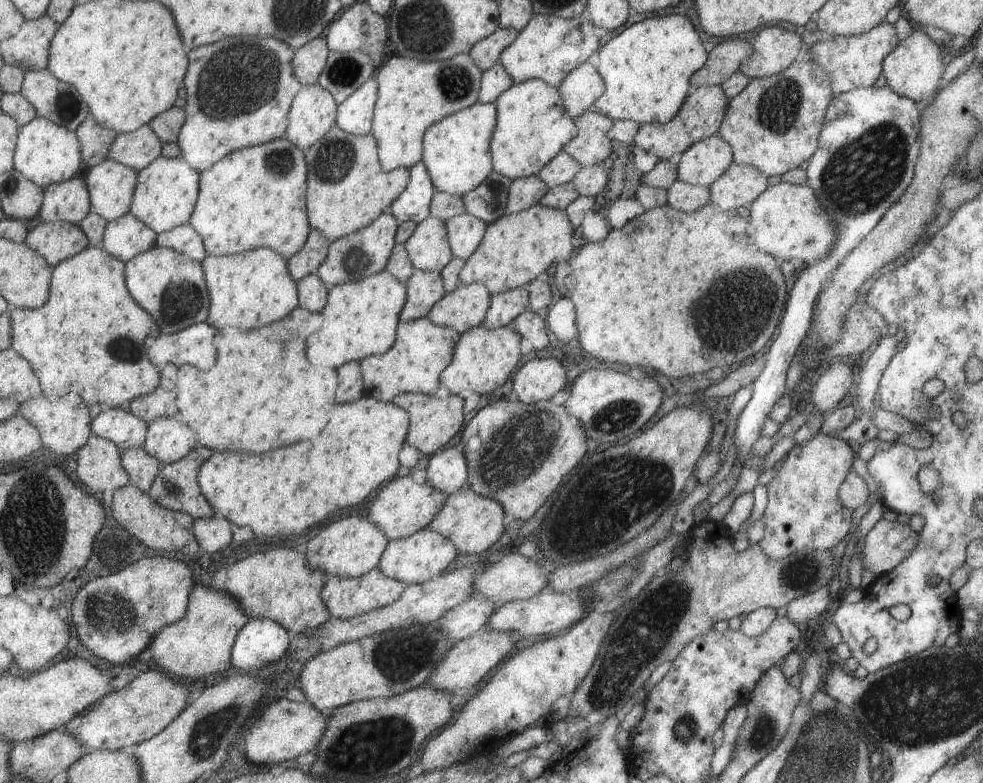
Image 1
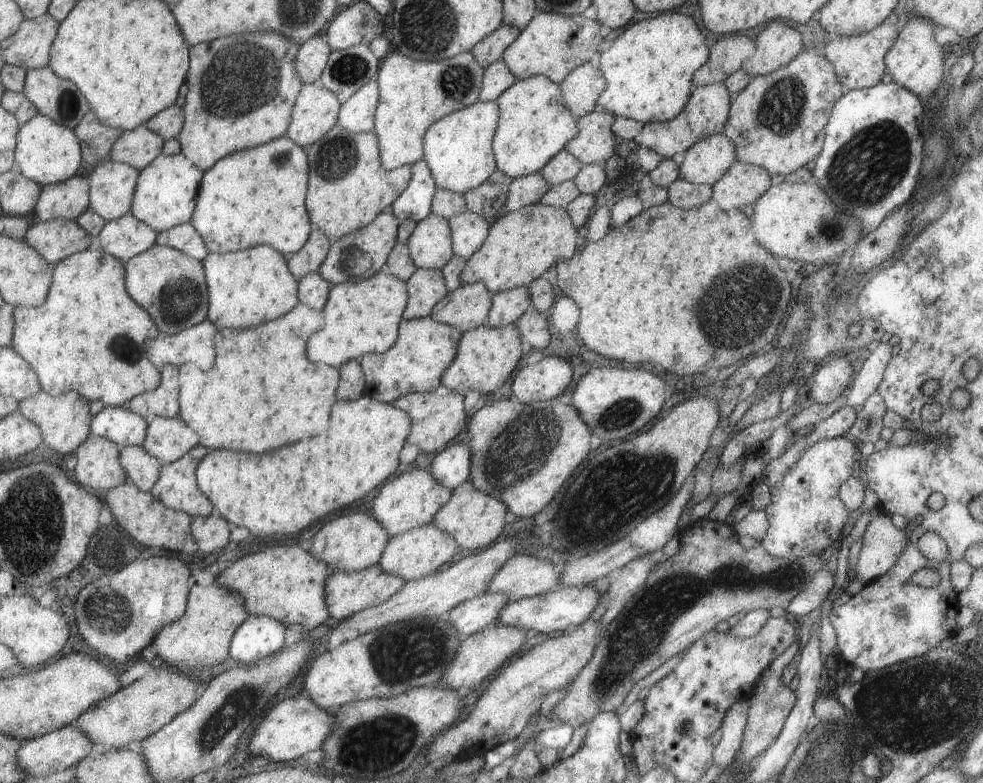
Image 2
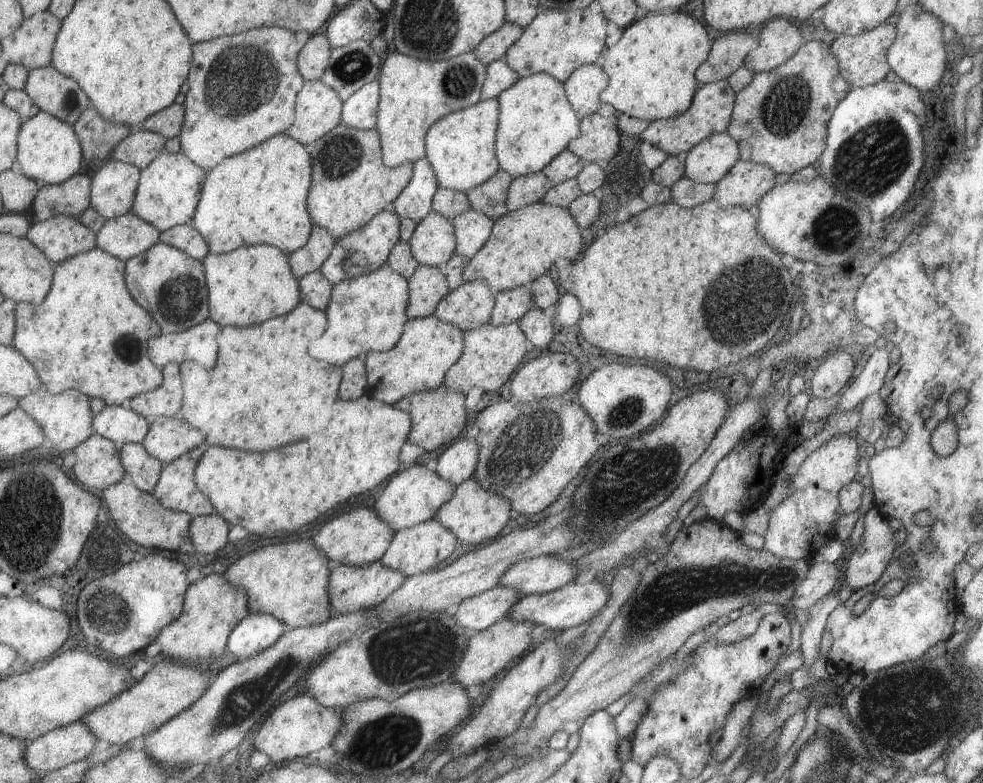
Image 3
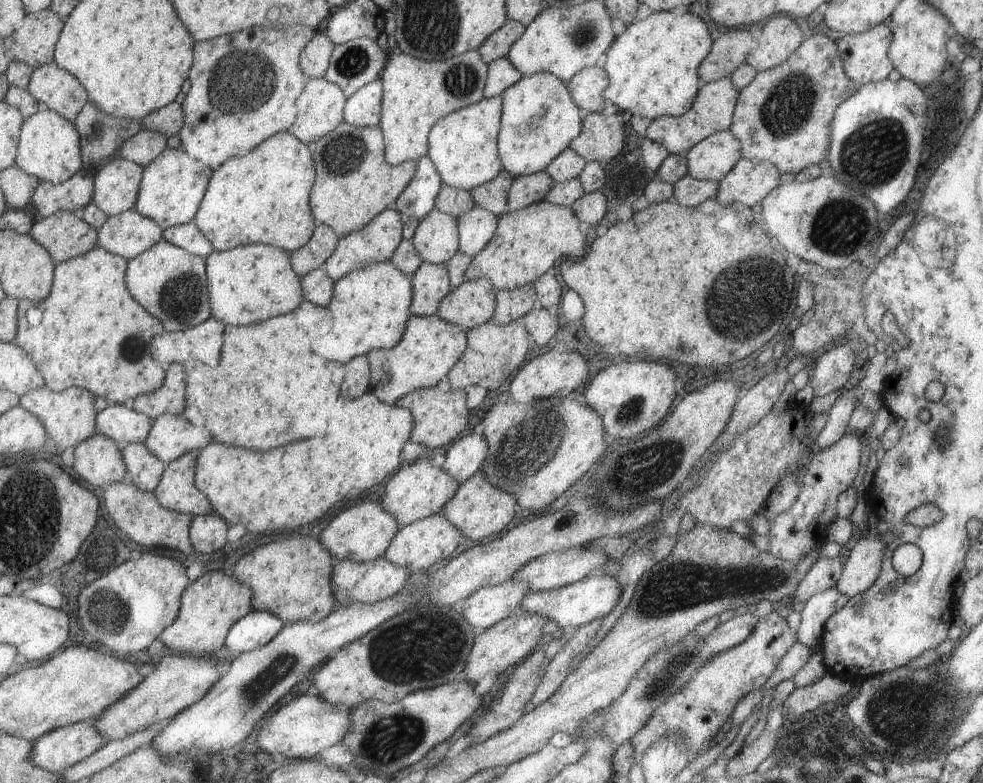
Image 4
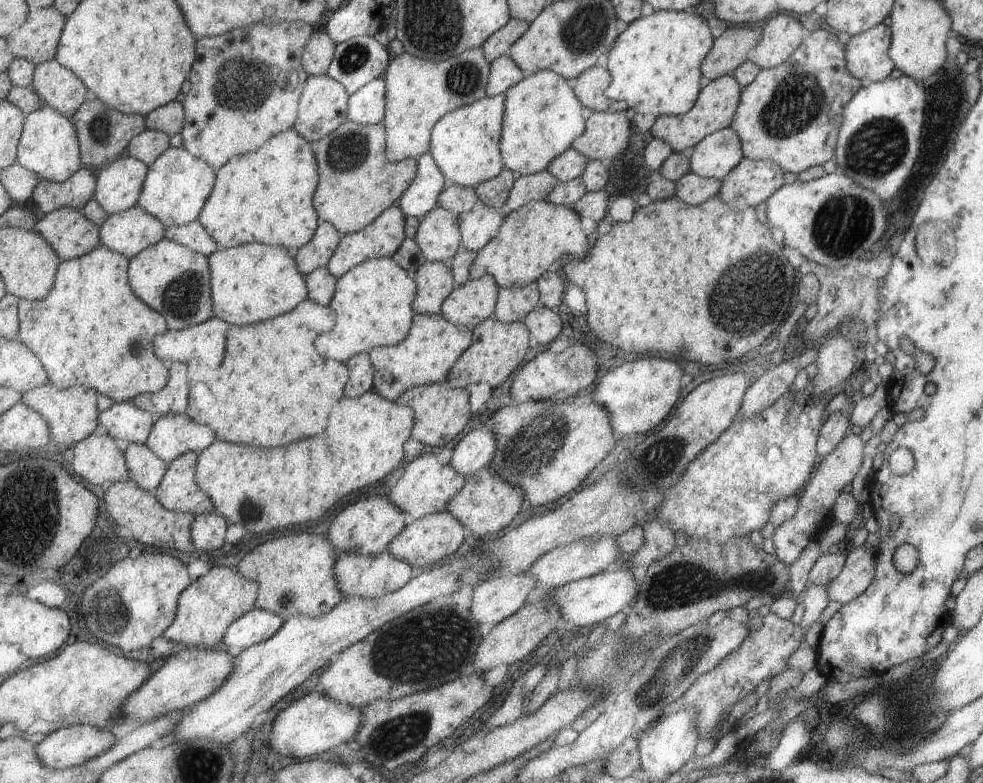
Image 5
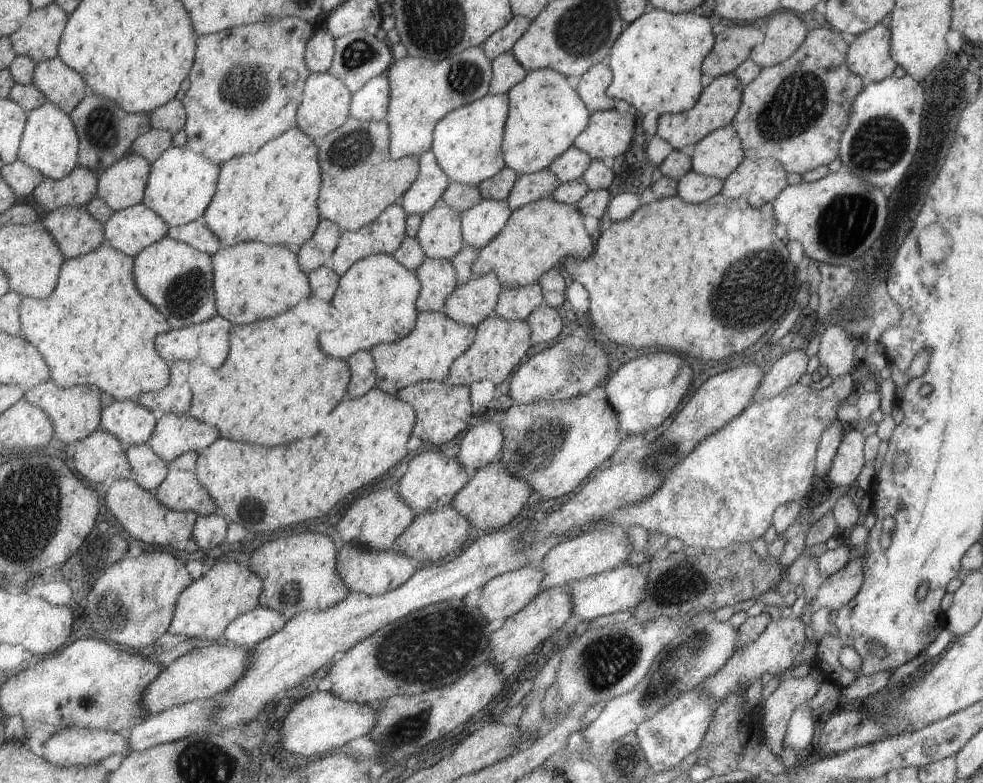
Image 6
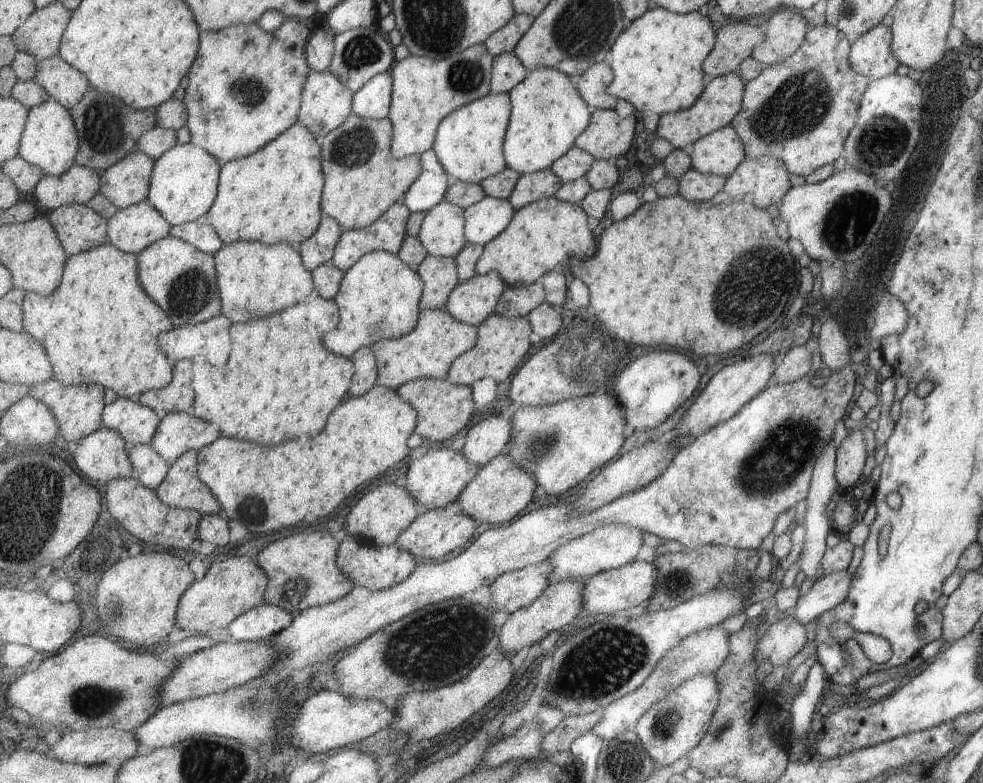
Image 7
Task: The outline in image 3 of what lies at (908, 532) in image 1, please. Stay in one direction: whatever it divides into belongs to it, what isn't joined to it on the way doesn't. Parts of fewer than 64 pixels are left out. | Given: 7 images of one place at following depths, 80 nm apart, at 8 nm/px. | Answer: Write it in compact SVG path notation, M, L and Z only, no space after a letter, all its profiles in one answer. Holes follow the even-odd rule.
M875 507L864 514L860 542L855 550L846 554L843 586L856 591L881 576L898 545L888 521Z

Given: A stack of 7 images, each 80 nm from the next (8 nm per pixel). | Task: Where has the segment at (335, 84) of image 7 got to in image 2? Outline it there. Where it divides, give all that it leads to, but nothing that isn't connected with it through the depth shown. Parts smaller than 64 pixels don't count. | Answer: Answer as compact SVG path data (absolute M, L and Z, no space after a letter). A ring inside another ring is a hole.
M302 83L285 136L303 148L319 140L337 124L340 104L335 95L316 83Z

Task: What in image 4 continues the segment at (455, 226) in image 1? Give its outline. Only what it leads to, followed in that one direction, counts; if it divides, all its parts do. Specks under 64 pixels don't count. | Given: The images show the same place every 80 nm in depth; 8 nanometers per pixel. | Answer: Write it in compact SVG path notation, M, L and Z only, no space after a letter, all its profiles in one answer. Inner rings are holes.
M473 205L471 210L465 211L455 218L458 228L458 250L467 256L473 258L489 242L489 238L495 230L497 219L494 214L487 212L485 209Z

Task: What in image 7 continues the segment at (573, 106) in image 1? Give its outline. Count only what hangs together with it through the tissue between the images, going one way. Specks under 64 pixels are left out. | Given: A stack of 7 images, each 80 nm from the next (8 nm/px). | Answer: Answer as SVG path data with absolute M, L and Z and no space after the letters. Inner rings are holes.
M607 62L595 63L579 75L574 87L591 109L613 109L617 98L606 91L613 75Z

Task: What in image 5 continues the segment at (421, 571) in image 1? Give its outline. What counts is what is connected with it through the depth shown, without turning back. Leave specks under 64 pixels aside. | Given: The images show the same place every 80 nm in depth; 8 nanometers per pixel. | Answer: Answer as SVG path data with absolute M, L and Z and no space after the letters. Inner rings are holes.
M445 510L433 513L418 519L411 519L387 545L387 552L396 559L407 562L411 568L419 571L423 568L434 566L441 558L449 556L459 548L459 544L467 535L464 526Z

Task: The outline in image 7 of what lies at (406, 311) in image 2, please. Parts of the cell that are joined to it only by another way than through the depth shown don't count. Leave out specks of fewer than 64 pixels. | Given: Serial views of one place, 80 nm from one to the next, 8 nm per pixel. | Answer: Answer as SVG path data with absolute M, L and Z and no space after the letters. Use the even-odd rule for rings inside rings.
M425 255L425 258L417 265L415 272L420 276L423 288L419 297L418 308L439 309L445 311L443 306L446 304L448 294L458 283L455 261L449 257L432 257Z

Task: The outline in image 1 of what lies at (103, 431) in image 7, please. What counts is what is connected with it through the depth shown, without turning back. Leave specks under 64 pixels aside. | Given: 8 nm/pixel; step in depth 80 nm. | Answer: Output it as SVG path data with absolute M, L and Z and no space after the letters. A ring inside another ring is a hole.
M91 434L85 444L73 454L77 464L74 470L76 479L87 492L94 495L98 495L107 489L114 491L129 484L128 474L121 466L120 454L121 451L113 442Z

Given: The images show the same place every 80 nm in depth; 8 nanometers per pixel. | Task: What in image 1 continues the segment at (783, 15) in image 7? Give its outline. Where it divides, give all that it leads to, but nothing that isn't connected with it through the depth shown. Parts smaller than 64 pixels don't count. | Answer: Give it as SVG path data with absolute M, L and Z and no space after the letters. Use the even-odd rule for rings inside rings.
M766 26L753 38L752 53L738 71L749 80L770 77L797 60L799 48L799 34L779 26Z

